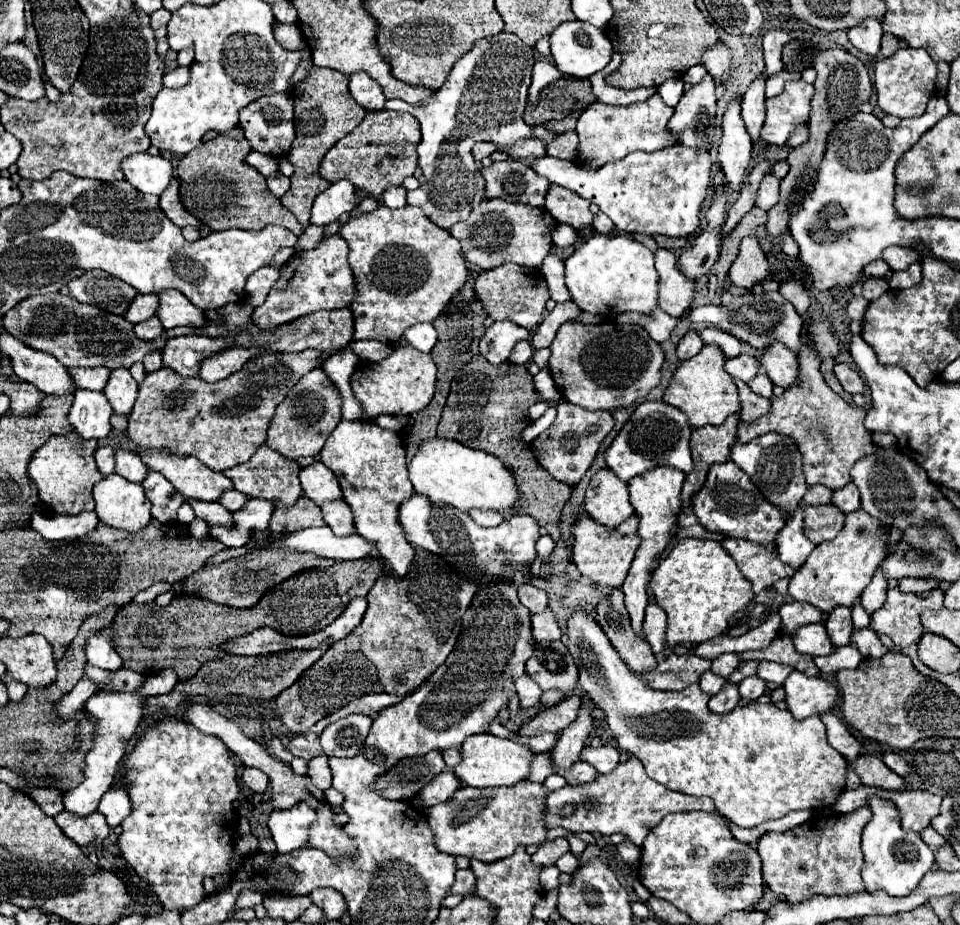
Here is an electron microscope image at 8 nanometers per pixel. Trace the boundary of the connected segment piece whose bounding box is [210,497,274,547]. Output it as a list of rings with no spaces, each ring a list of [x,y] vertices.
[[[250,497],[244,507],[236,513],[232,513],[232,527],[210,527],[210,535],[224,543],[226,547],[242,547],[246,545],[254,535],[264,533],[268,529],[268,521],[272,517],[274,505],[268,499],[262,497]]]

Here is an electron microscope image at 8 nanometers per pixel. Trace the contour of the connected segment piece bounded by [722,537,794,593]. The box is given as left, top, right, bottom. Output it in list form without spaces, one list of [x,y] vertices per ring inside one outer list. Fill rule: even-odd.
[[[726,537],[722,547],[734,557],[742,575],[752,583],[754,593],[760,593],[762,589],[772,587],[776,581],[794,575],[794,569],[780,561],[774,543],[760,545],[746,539]]]

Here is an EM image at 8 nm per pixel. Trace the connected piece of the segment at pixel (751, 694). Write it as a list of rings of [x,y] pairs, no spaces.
[[[752,675],[752,677],[746,677],[740,685],[740,697],[746,699],[746,701],[756,701],[760,695],[766,693],[766,681],[762,681],[760,677]]]

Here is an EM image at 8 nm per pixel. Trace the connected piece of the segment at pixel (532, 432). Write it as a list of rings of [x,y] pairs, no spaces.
[[[549,407],[542,417],[530,423],[522,432],[522,438],[525,442],[531,444],[536,437],[543,433],[556,418],[556,407]]]

